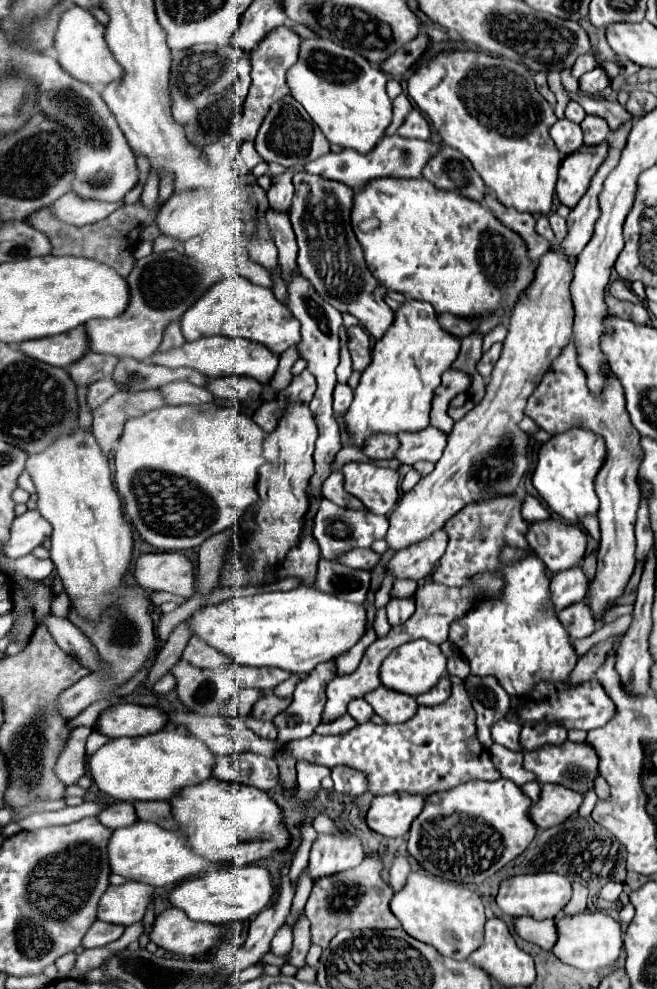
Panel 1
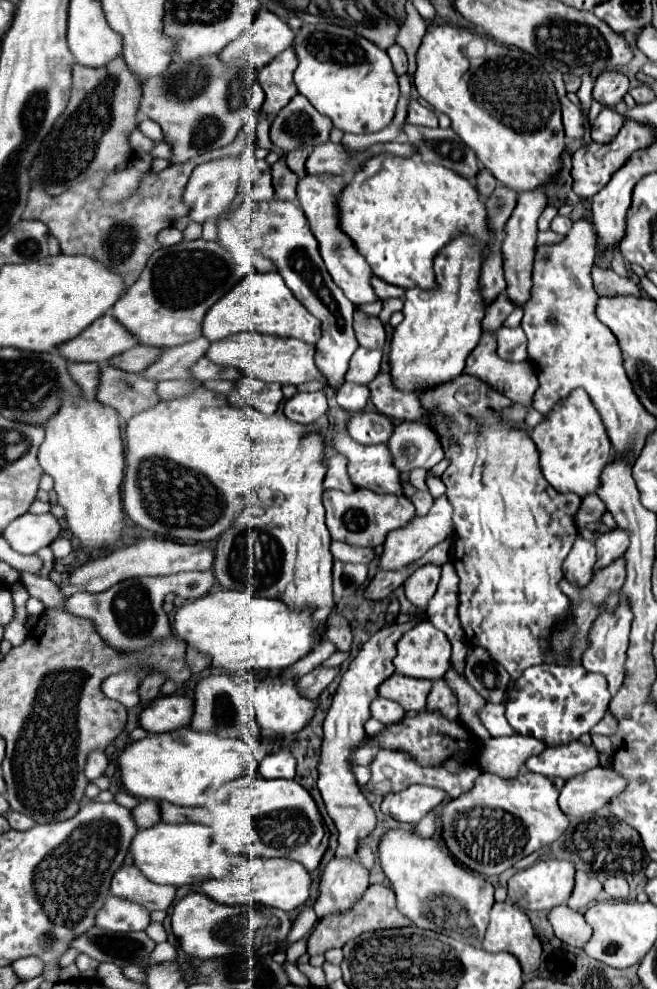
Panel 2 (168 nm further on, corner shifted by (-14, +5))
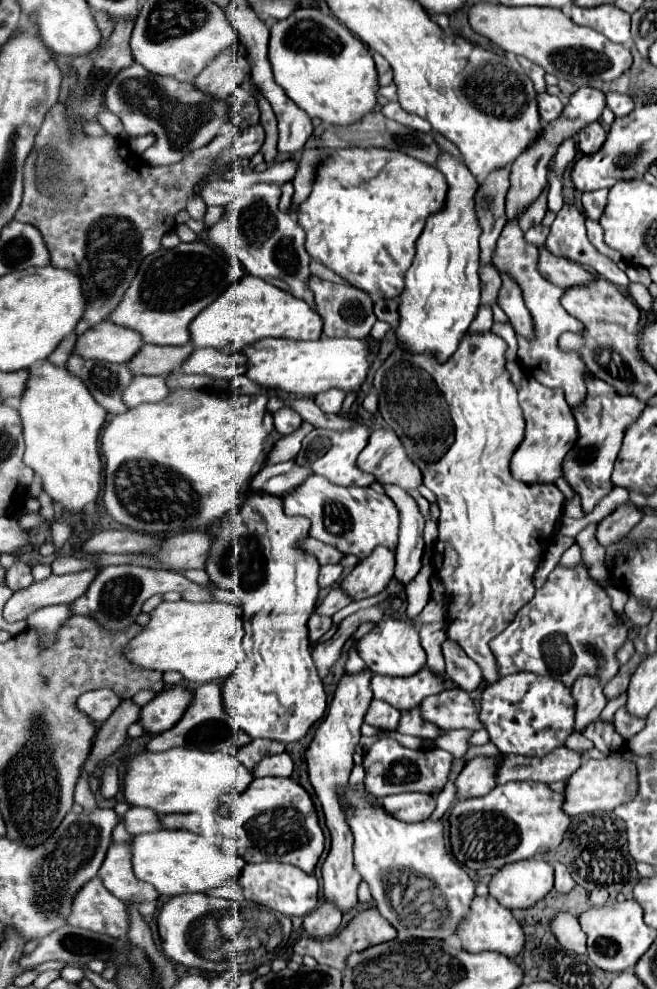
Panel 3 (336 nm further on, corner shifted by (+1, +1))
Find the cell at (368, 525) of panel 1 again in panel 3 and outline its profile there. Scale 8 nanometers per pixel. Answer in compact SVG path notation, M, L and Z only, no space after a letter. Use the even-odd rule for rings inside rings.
M311 475L297 491L285 495L285 513L307 517L311 521L309 535L337 547L343 555L351 553L365 559L377 545L389 547L391 551L397 547L397 507L385 493L375 493L371 487L341 487L329 483L325 477Z

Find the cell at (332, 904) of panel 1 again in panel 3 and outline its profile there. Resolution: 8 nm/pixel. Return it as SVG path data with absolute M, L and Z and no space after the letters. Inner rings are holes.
M369 909L369 911L363 911L361 915L357 915L339 935L331 937L331 939L323 939L323 941L317 941L317 939L309 939L309 937L301 937L293 949L295 953L299 955L311 955L317 959L317 963L323 963L323 965L329 965L329 967L337 967L337 969L345 969L345 957L349 957L351 953L355 951L363 951L365 947L371 947L371 945L377 945L377 943L387 943L387 941L393 941L397 937L397 931L391 927L389 921L385 921L377 909Z

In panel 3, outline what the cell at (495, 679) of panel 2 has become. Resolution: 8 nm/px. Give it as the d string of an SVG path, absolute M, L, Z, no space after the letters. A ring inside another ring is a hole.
M453 641L443 643L443 657L447 665L447 677L465 691L475 691L483 683L479 665Z

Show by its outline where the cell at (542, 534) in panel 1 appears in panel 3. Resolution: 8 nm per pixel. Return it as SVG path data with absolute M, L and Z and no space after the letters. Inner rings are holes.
M579 563L575 569L555 567L549 573L545 585L537 591L537 595L517 613L517 619L501 635L497 635L493 643L489 643L489 647L497 659L499 677L531 671L537 675L549 675L553 679L559 679L561 683L565 683L565 687L573 687L573 683L581 675L597 675L601 685L613 679L621 667L615 655L625 641L627 641L627 627L617 623L611 599L593 579L589 579L585 565Z

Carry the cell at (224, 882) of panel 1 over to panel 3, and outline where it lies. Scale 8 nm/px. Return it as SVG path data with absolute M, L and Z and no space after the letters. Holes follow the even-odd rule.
M259 863L259 865L245 865L241 877L221 885L219 889L207 891L211 897L225 897L233 901L253 901L265 907L271 907L273 911L281 911L283 915L289 917L305 917L317 907L317 893L319 893L319 883L315 875L309 875L301 871L299 867L285 865L285 863Z

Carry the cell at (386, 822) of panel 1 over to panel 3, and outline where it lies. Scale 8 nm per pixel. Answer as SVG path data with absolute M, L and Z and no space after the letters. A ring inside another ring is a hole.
M397 793L383 797L385 809L405 823L419 823L435 811L435 799L427 793Z

